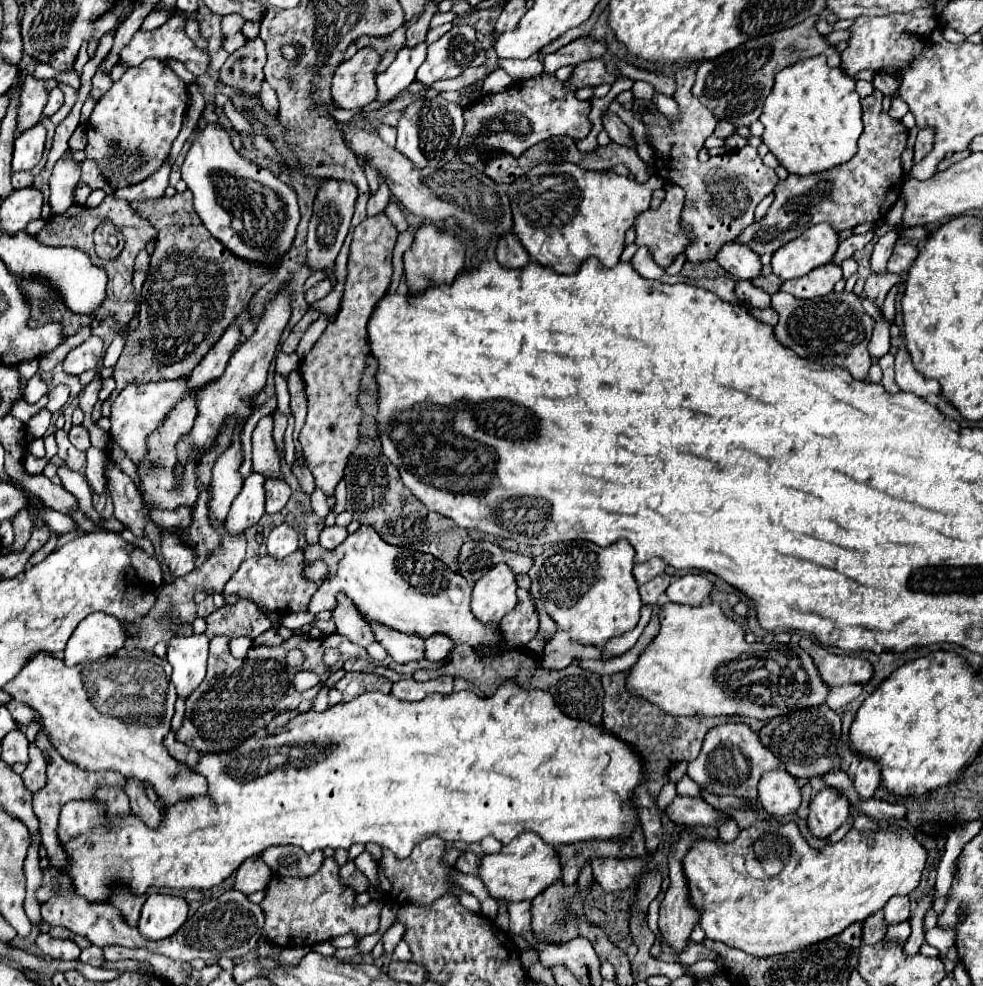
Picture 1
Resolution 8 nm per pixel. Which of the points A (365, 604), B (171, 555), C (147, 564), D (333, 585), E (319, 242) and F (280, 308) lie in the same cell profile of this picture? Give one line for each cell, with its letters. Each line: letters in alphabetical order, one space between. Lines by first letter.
A D
B
C
E
F

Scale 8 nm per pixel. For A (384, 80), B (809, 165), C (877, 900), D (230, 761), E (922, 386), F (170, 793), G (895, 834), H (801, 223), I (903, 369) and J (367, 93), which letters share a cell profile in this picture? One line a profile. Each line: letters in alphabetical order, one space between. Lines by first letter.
A
B
C G
D
E I
F
H
J

